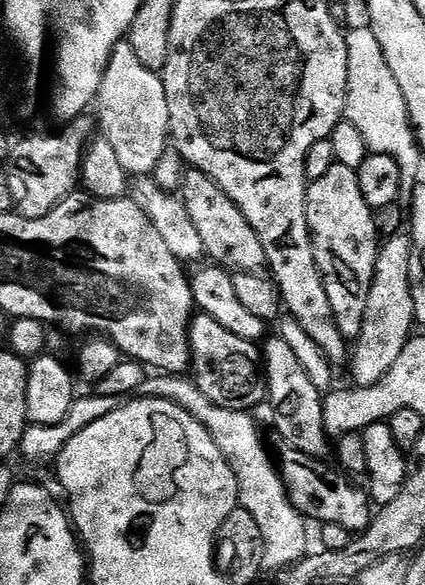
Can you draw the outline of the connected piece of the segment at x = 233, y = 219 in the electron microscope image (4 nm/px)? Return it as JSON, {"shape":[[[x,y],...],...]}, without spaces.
{"shape":[[[192,169],[184,172],[183,198],[187,214],[203,240],[205,259],[210,264],[223,267],[230,273],[261,273],[266,270],[267,253],[263,253],[259,233],[255,233],[247,217],[243,217],[243,209],[239,209],[239,205],[235,205],[235,201],[231,201],[231,197],[227,197],[227,193],[207,177],[207,173]]]}

